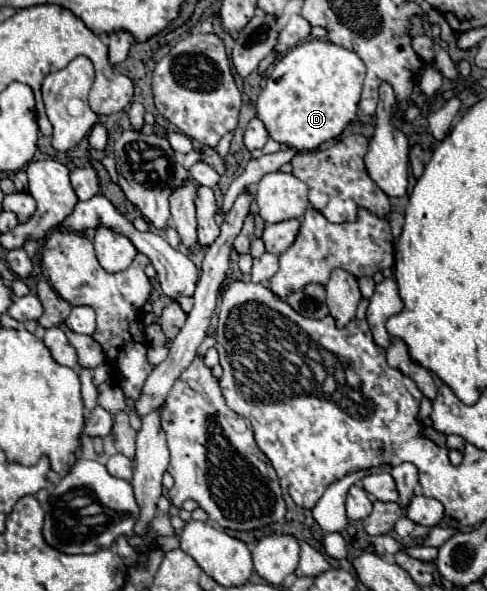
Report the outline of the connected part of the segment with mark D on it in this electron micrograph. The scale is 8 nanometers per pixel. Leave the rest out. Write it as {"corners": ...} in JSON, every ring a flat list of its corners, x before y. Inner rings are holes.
{"corners":[[323,40,303,42,287,50,275,62,257,98,257,118,265,124,269,138,279,144,297,150,313,150,337,138,355,118,363,78,365,64,355,52]]}

